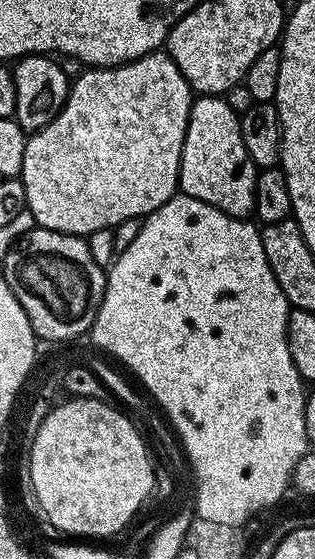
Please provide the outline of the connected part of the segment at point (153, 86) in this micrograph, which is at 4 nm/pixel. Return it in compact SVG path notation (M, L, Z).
M165 50L149 52L147 56L136 58L130 64L118 64L114 68L87 67L79 73L72 80L70 92L66 95L64 106L58 111L56 118L52 118L52 122L48 122L48 126L44 126L39 132L33 133L26 142L24 166L20 179L26 191L27 209L35 216L37 227L85 238L91 236L96 230L113 229L120 222L145 218L148 214L160 210L160 206L164 206L164 202L168 202L168 198L172 198L179 191L178 175L182 143L184 134L188 130L191 103L190 83L184 78L184 74L180 74L176 62L172 62L170 53Z

